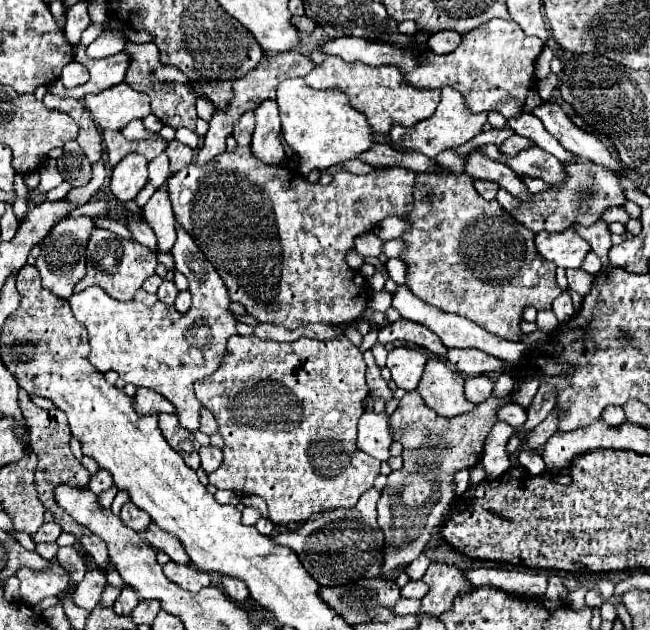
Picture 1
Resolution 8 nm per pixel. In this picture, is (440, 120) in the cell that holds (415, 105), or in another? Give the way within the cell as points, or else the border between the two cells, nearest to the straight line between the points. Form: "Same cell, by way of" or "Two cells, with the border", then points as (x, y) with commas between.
Two cells, with the border (389, 135), (394, 124), (409, 128), (416, 125), (419, 121), (431, 117), (439, 106), (442, 90)

